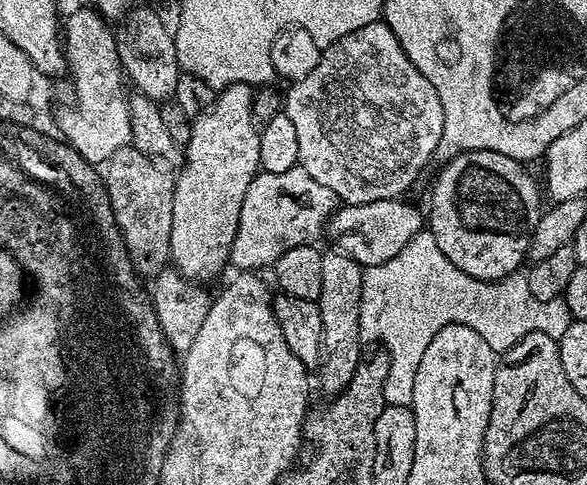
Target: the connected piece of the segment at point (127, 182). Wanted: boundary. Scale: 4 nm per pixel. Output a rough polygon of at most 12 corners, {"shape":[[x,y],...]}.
{"shape":[[128,146],[103,168],[131,262],[170,263],[174,177]]}

